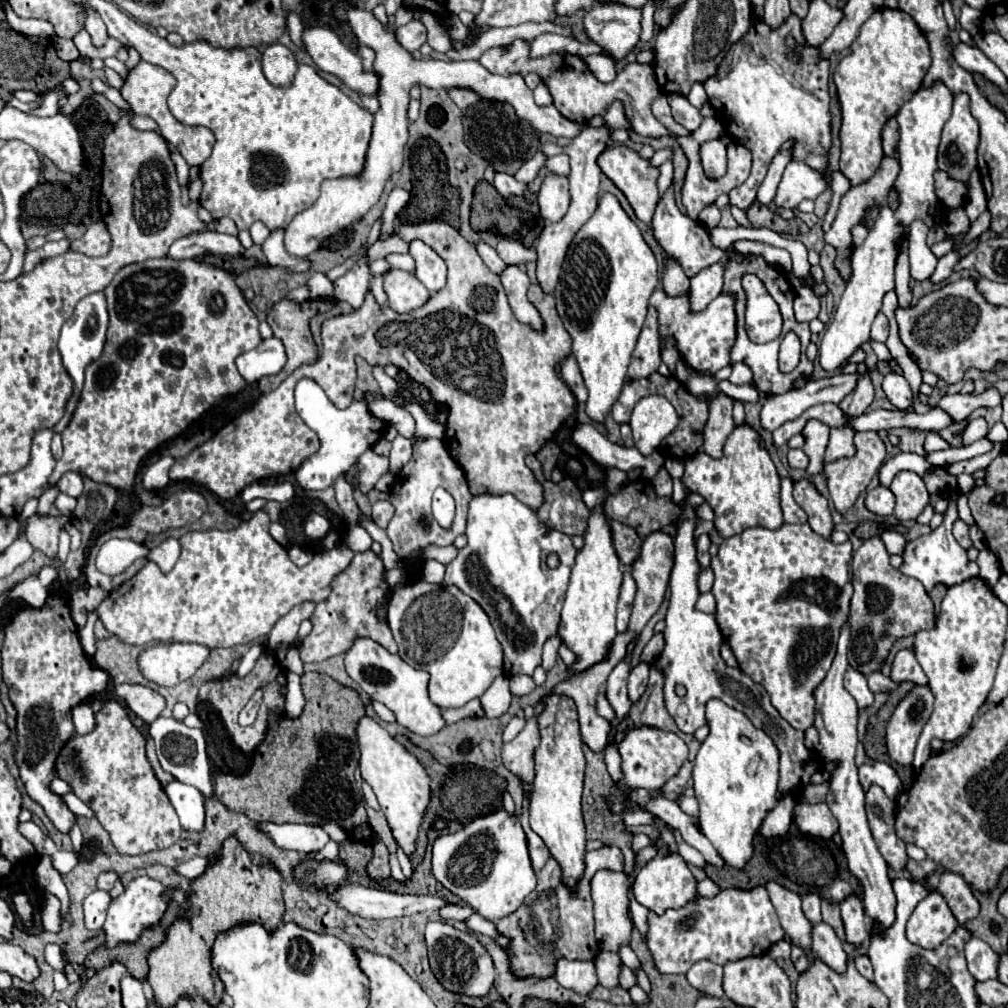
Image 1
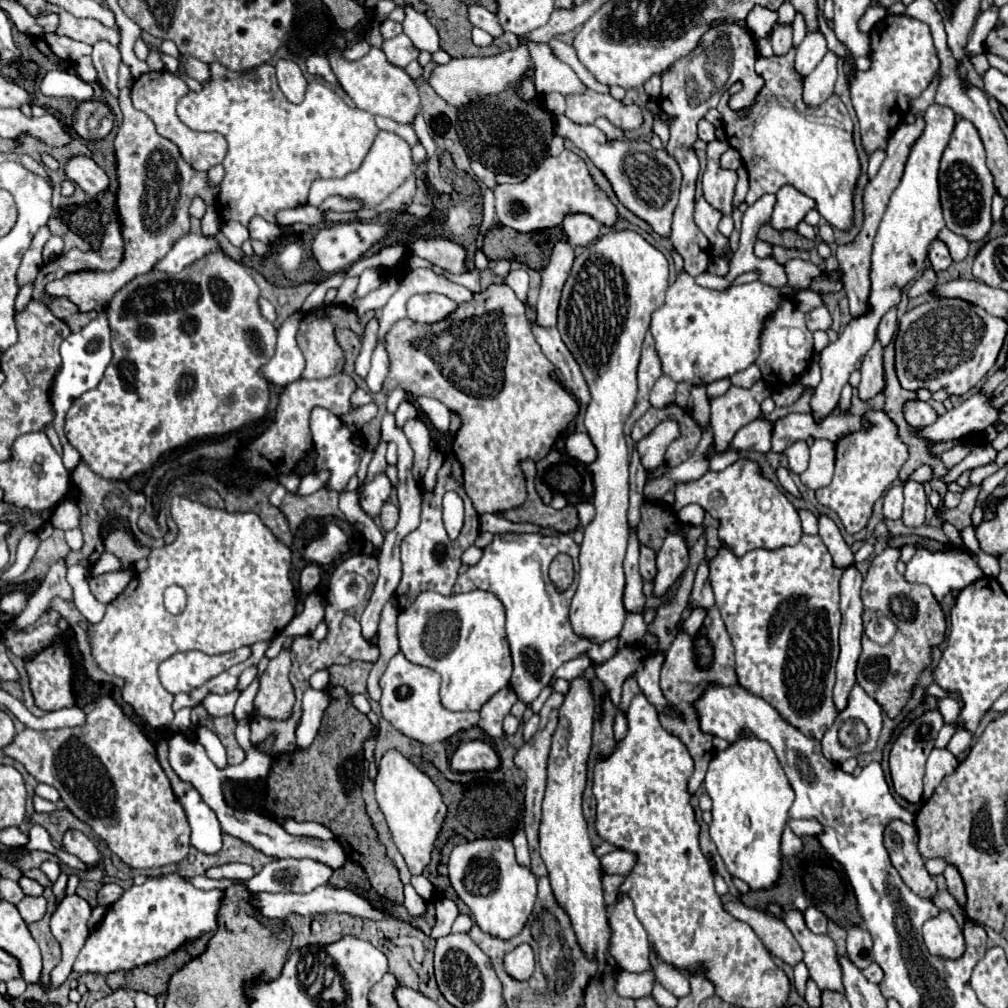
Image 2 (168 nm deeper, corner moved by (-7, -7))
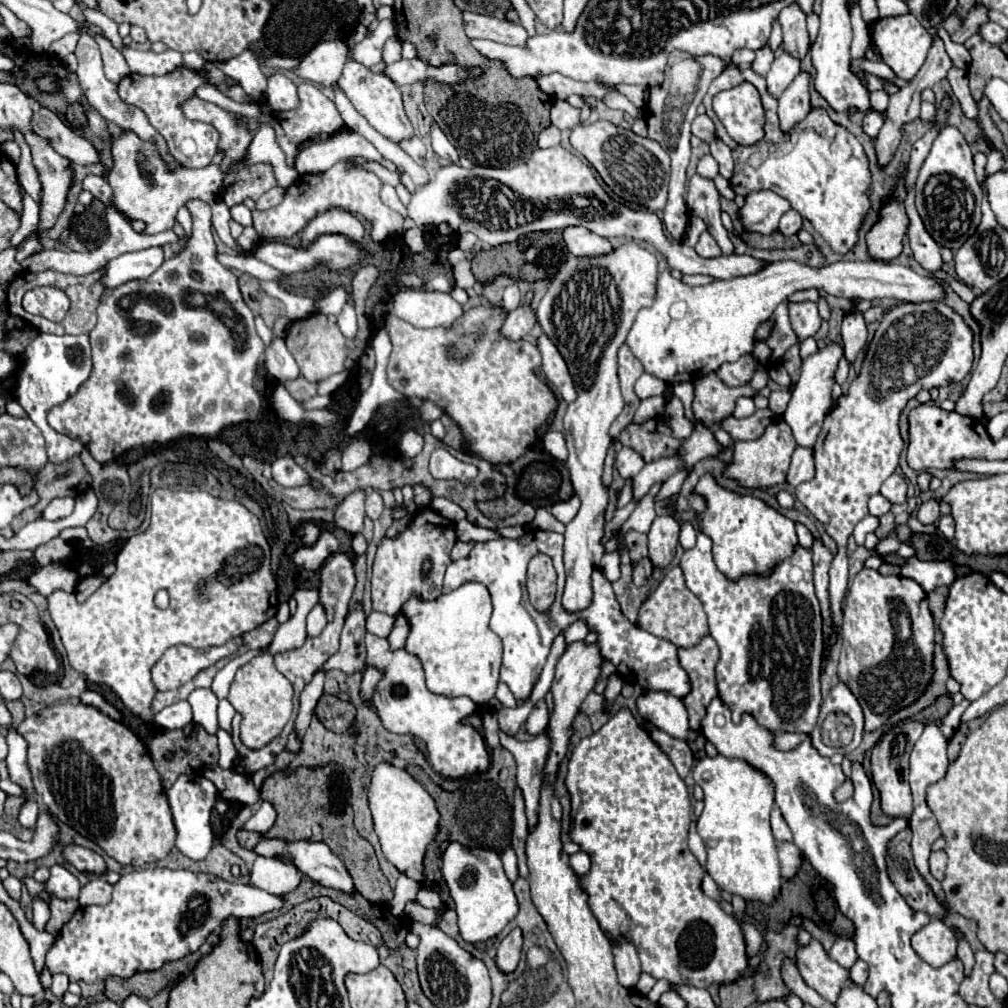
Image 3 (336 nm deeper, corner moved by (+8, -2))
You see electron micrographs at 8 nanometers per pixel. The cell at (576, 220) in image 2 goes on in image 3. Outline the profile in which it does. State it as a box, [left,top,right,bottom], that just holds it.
[563,226,613,258]

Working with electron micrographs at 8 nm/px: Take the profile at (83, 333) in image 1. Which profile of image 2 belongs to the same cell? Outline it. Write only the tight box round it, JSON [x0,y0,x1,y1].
[50,311,112,469]

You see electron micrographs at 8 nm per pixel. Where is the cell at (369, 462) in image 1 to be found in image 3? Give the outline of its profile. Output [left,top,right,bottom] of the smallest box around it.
[335,490,365,534]

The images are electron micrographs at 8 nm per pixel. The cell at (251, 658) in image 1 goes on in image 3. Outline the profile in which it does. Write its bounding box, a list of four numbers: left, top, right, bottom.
[189,688,217,734]

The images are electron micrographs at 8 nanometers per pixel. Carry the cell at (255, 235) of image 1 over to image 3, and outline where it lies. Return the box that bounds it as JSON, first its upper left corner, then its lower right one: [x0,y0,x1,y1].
[231,204,253,226]

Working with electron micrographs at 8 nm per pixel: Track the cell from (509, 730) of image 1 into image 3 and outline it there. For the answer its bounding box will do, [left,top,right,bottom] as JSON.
[565,620,589,644]

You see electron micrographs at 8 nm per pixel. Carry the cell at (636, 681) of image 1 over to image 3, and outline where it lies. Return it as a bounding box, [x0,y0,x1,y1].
[565,708,747,988]

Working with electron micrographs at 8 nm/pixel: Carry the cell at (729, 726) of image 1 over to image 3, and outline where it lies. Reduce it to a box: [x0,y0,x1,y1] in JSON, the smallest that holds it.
[695,754,781,904]

